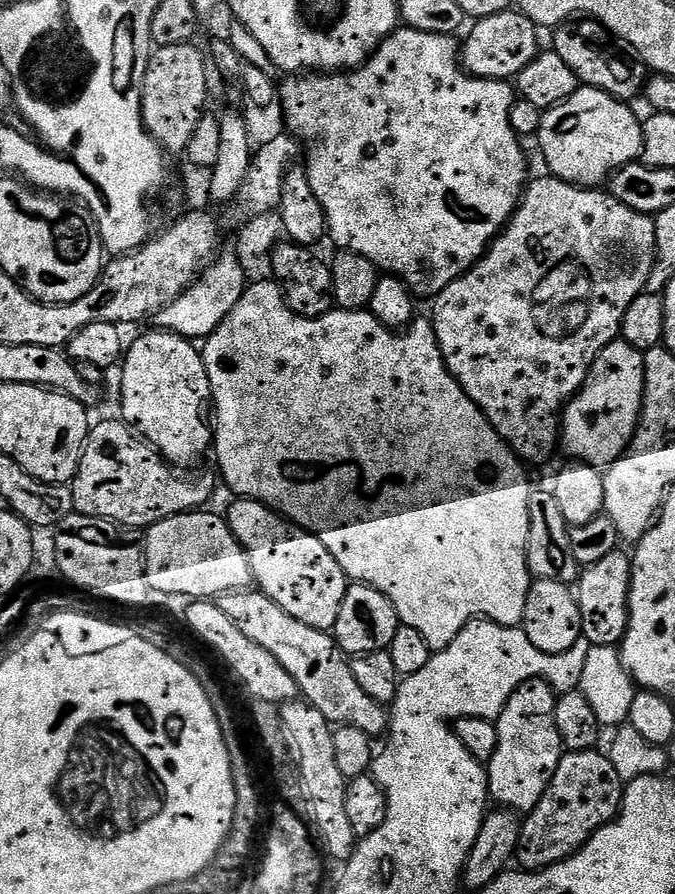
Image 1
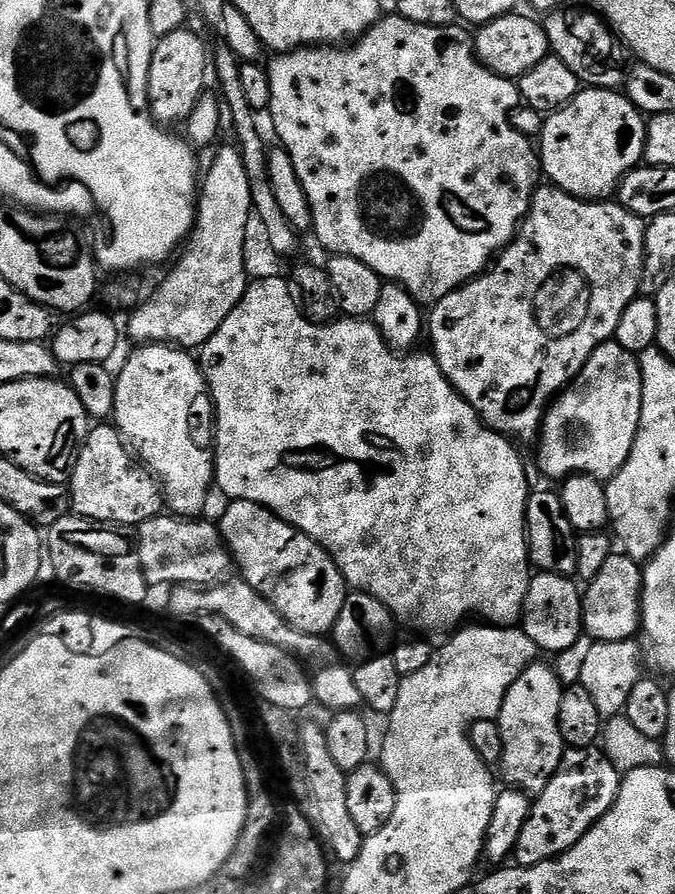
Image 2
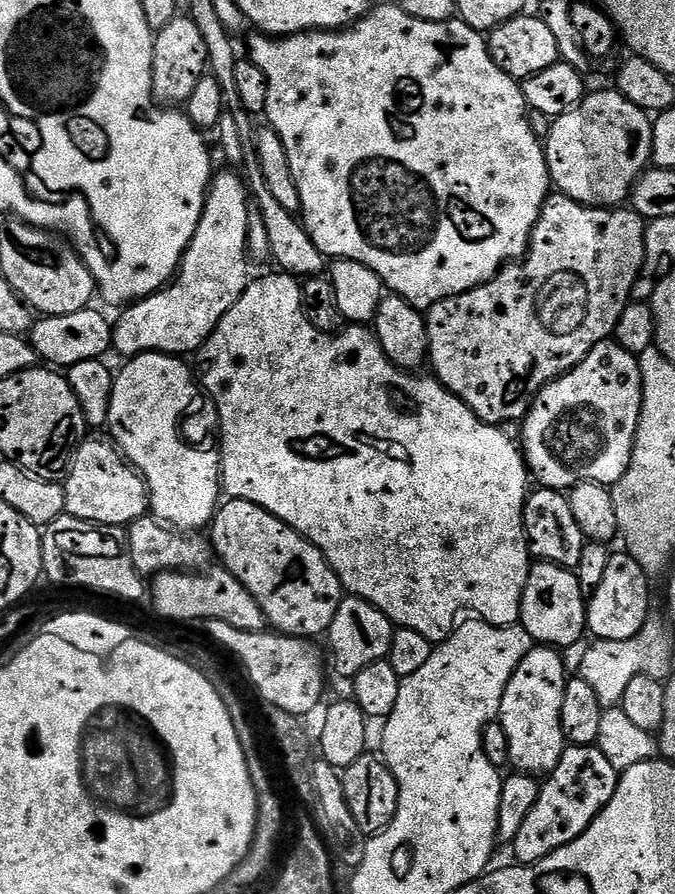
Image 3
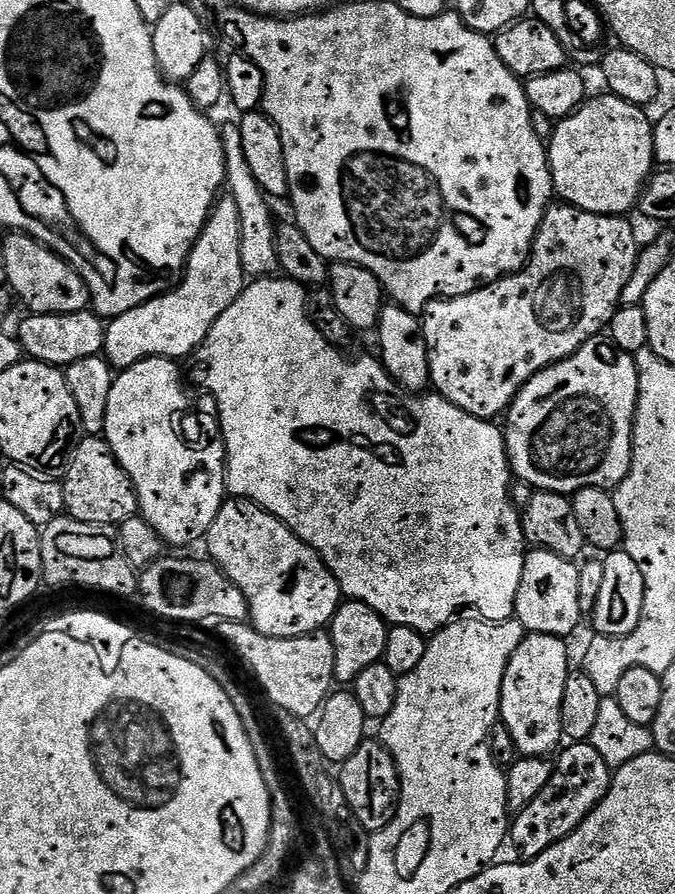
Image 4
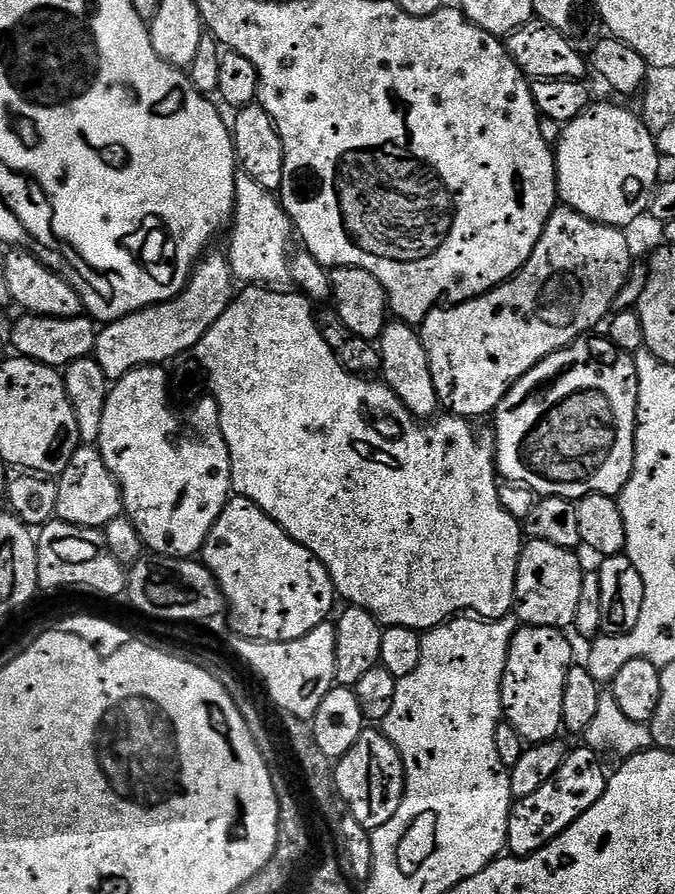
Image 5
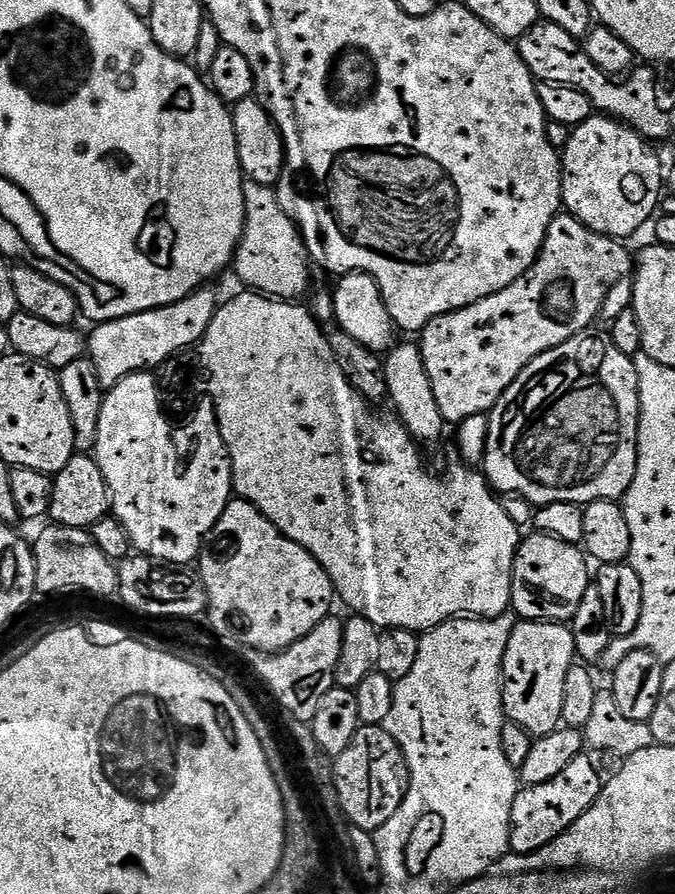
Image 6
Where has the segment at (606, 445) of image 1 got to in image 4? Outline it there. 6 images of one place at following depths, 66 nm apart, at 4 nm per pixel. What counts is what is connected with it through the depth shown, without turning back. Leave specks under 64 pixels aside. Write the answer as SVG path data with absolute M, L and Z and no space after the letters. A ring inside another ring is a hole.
M604 338L587 340L572 356L544 368L537 376L531 376L520 389L516 399L512 401L512 407L506 413L506 439L508 441L508 460L512 464L513 473L520 476L528 484L533 484L533 489L542 492L560 492L562 495L571 497L584 488L603 488L614 490L628 476L632 465L632 431L636 421L636 407L638 406L638 370L636 369L636 357L631 352L623 352L615 344Z

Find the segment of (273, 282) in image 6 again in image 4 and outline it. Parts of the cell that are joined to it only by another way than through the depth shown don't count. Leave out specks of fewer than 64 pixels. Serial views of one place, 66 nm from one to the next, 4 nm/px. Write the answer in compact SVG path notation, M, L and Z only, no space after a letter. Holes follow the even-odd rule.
M239 123L223 125L220 128L220 141L224 147L224 171L226 173L226 192L238 206L240 233L242 234L242 266L245 277L268 278L277 271L279 255L276 253L277 225L272 224L272 208L269 197L258 186L254 173L246 163L246 153L242 151L242 134Z

